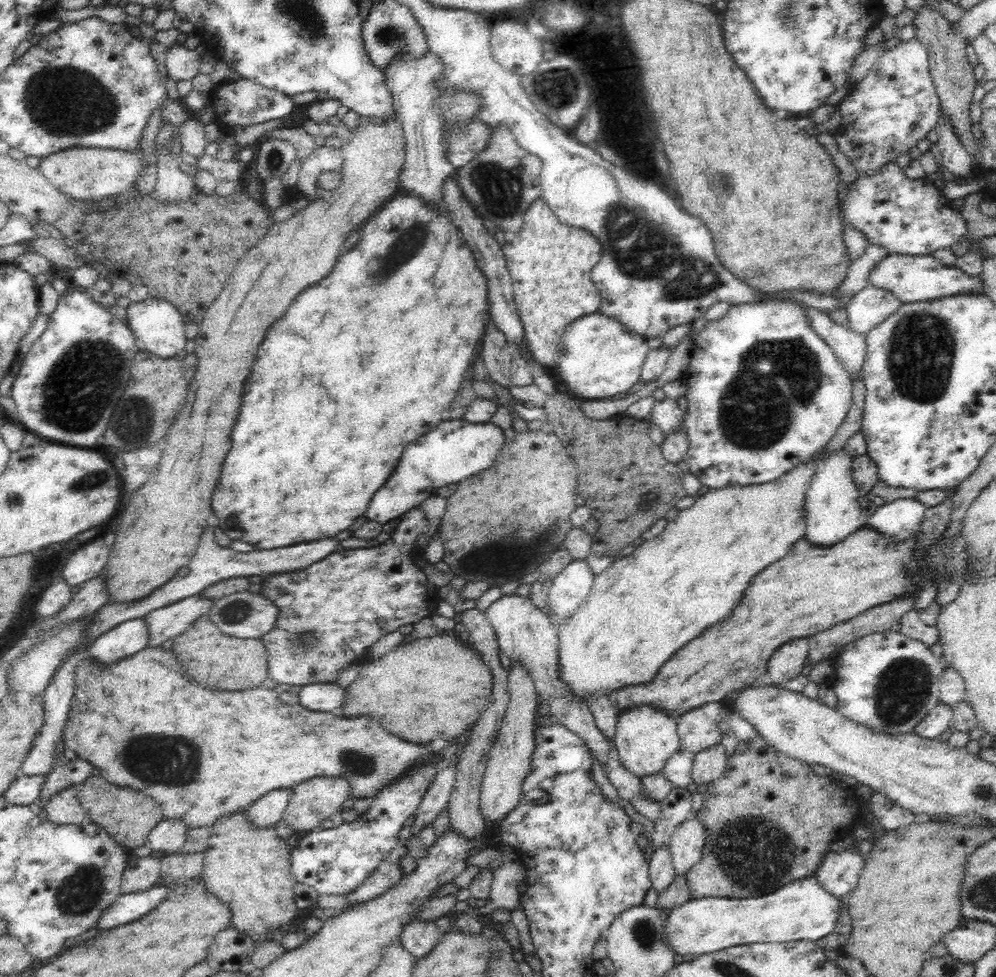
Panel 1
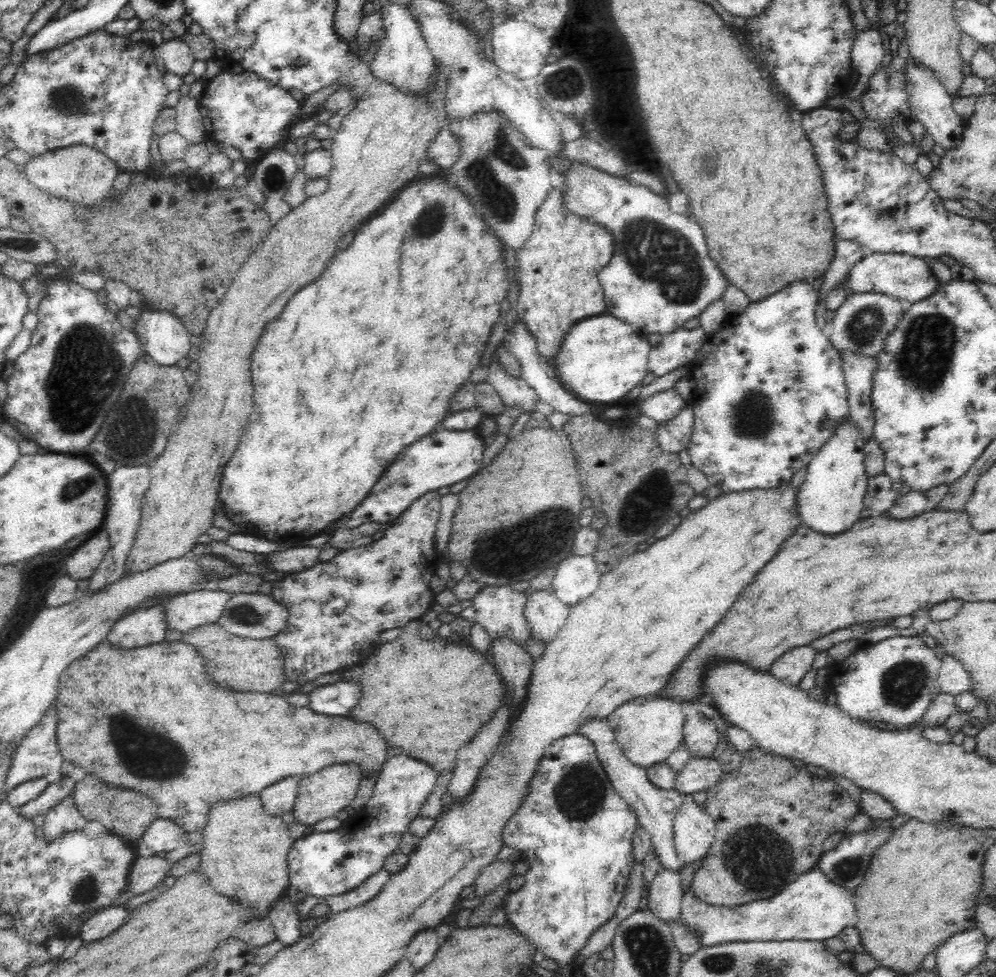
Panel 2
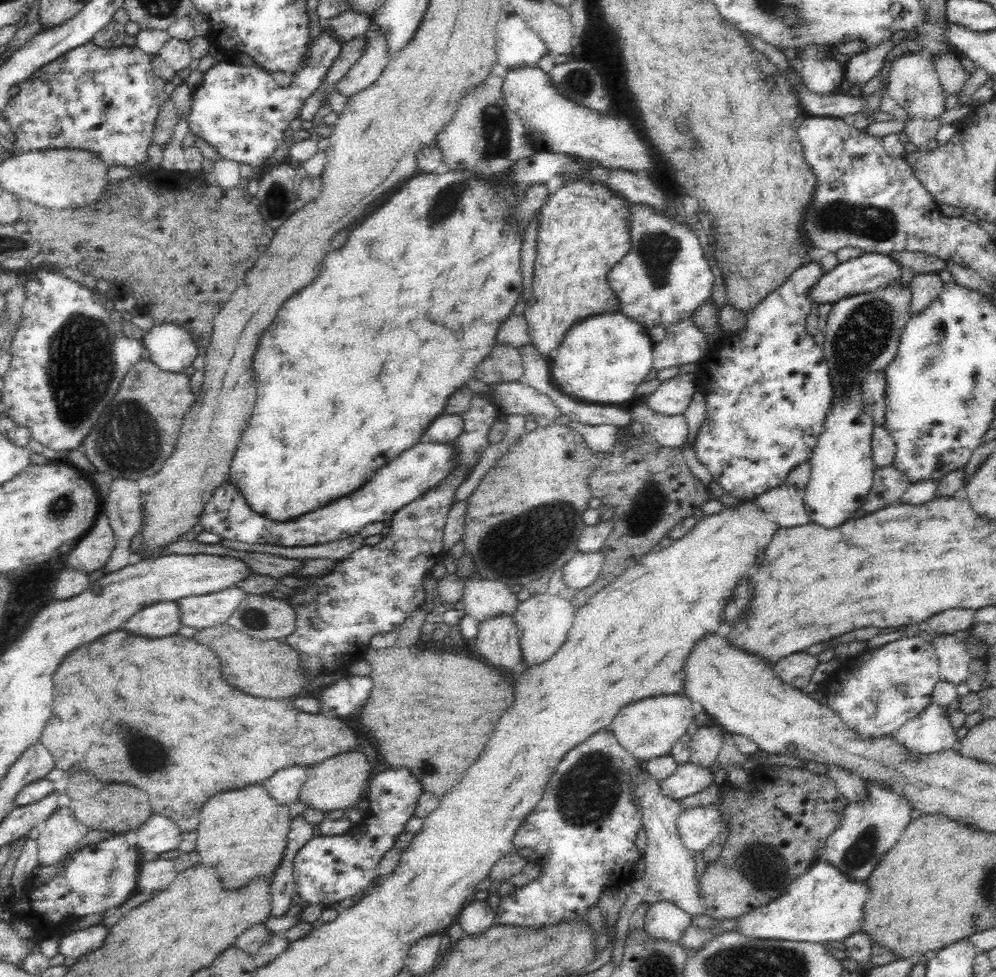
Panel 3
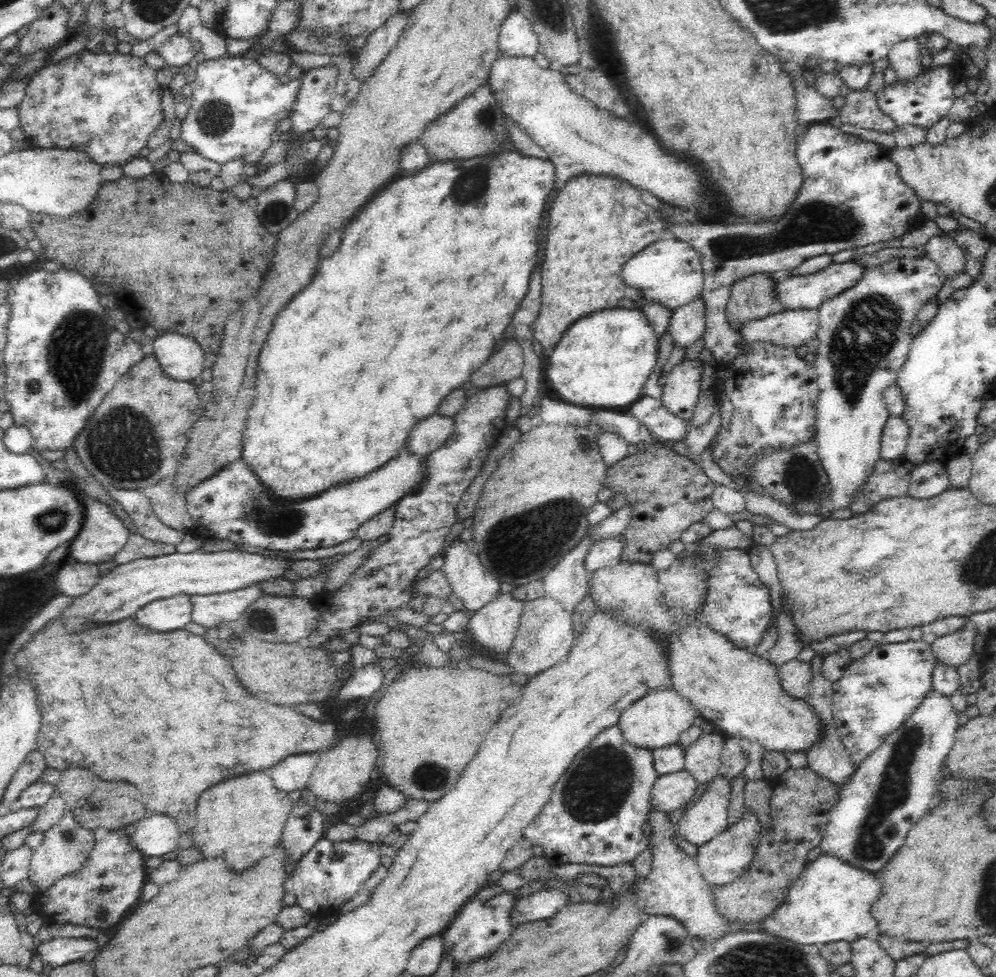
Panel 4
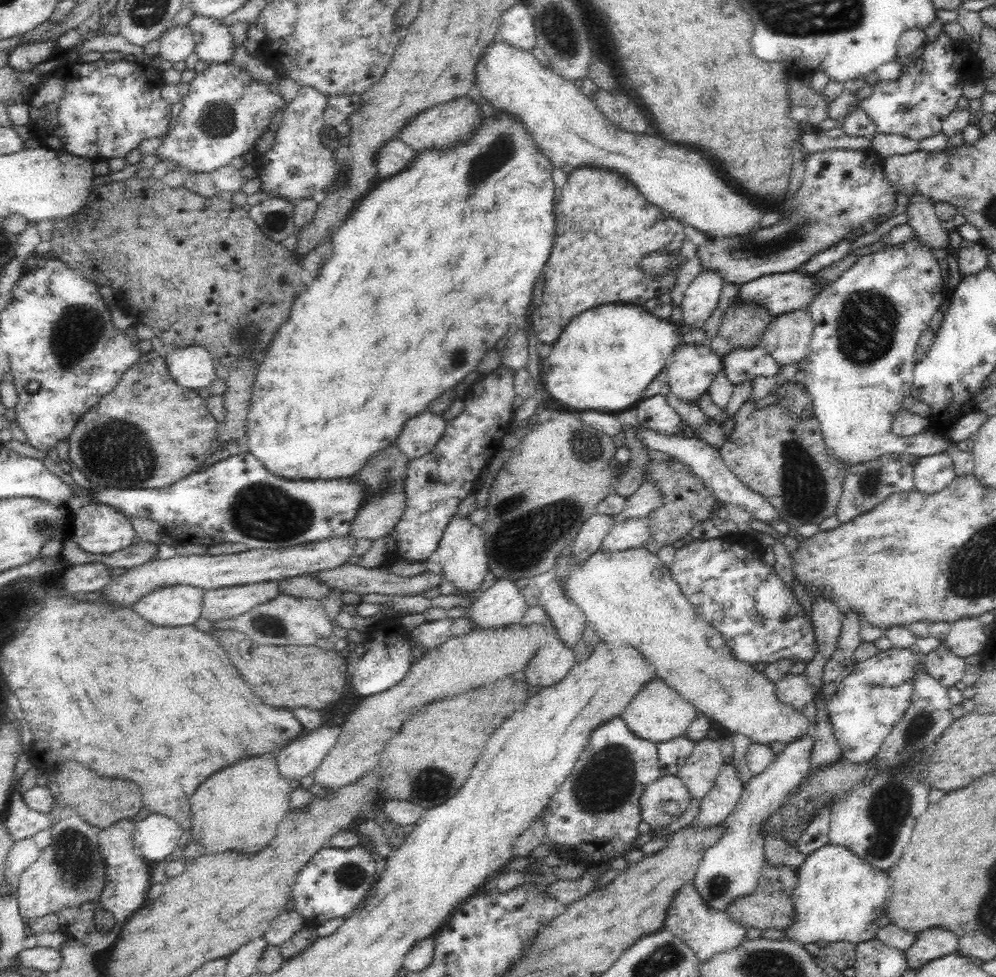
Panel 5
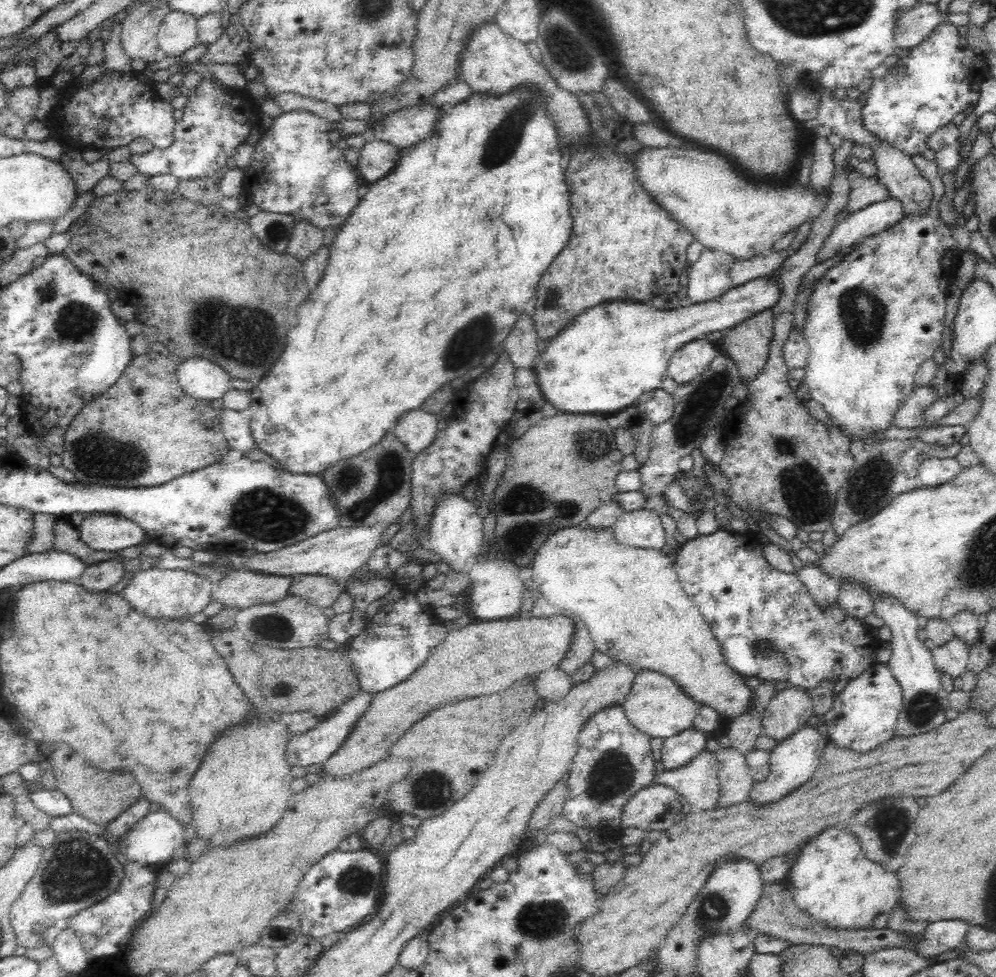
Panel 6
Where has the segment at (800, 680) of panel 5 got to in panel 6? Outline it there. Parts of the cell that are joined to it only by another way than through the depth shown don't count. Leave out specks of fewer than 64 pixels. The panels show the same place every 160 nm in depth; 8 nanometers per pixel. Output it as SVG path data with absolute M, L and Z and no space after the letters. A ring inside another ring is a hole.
M789 687L776 692L763 714L762 734L782 742L806 727L808 719L815 716L813 708L812 697L804 689Z

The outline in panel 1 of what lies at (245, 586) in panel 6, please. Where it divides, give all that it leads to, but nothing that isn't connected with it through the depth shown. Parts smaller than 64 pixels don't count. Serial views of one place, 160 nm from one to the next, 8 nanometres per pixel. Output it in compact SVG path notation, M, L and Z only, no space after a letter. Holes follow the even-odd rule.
M192 595L168 606L152 610L143 618L148 623L150 642L147 648L158 648L169 638L180 636L200 616L207 616L215 600L204 595Z

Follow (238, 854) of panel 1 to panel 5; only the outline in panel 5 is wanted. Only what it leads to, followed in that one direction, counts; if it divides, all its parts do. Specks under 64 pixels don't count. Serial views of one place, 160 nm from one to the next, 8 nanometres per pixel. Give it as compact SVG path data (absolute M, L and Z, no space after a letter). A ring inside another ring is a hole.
M277 753L262 754L244 758L220 772L212 774L204 780L194 796L190 798L193 822L191 835L194 841L200 843L206 852L242 852L254 854L268 846L274 838L278 824L286 816L293 792L289 780L280 775Z

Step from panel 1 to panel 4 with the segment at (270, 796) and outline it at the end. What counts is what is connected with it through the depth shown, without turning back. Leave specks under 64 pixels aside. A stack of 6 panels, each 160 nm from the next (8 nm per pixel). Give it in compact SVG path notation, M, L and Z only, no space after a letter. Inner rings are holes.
M318 751L295 754L275 764L269 772L277 790L292 794L306 788L319 756Z

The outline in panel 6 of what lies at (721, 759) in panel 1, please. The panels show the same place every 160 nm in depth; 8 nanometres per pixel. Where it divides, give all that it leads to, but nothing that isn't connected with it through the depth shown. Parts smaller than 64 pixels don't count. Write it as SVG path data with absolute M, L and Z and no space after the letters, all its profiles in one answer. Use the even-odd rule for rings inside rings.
M653 783L626 802L621 827L661 832L681 821L690 811L691 806L674 789Z

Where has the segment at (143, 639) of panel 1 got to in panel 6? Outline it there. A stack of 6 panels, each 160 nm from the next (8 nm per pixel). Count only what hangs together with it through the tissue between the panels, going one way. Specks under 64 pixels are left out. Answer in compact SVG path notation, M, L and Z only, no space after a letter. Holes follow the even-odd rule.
M152 567L137 570L121 590L121 595L136 612L150 618L188 619L212 602L214 585L202 575L187 570L168 570Z

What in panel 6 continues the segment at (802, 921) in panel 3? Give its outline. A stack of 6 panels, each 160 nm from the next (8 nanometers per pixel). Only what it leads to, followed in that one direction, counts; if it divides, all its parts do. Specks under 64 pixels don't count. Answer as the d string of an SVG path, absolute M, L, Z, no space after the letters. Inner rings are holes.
M840 824L825 828L801 846L796 862L793 862L790 867L786 880L794 885L793 897L797 905L815 921L837 930L856 930L868 929L872 924L876 926L887 924L888 916L900 898L898 896L900 888L898 888L898 882L886 882L884 874L886 870L880 864L872 862L864 855L858 843L858 837L850 833L845 825Z

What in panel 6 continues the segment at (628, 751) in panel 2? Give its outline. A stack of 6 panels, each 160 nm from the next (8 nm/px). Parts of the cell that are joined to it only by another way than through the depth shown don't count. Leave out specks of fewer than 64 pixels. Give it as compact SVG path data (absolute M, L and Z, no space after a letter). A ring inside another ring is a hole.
M640 669L632 690L621 704L628 721L651 738L668 738L693 726L699 704L686 695L676 682L658 672Z

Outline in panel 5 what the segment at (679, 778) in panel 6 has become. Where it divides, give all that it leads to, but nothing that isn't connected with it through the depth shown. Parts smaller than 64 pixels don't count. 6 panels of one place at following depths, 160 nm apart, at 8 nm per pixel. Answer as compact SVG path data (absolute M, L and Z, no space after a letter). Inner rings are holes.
M707 737L694 744L692 754L678 769L677 775L688 789L690 797L702 801L714 788L724 765L721 740Z

